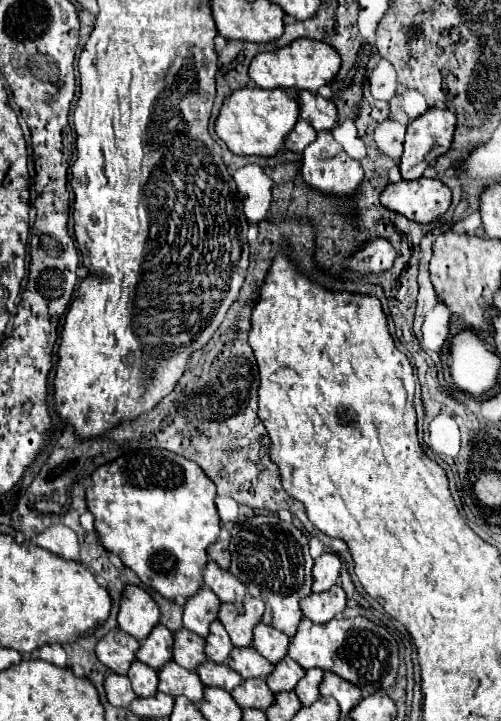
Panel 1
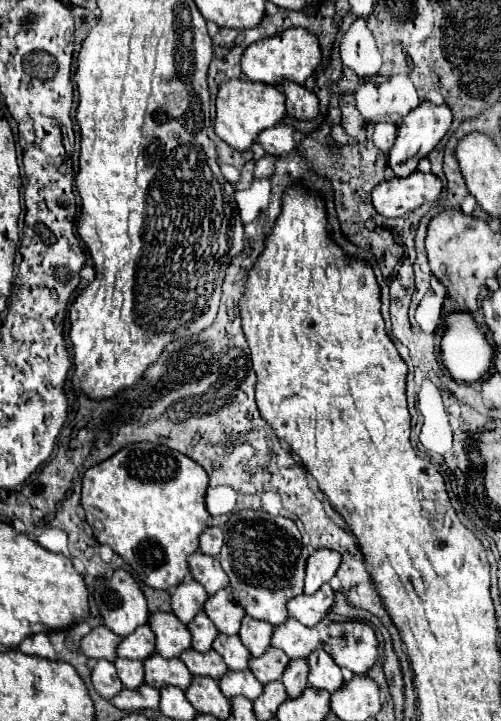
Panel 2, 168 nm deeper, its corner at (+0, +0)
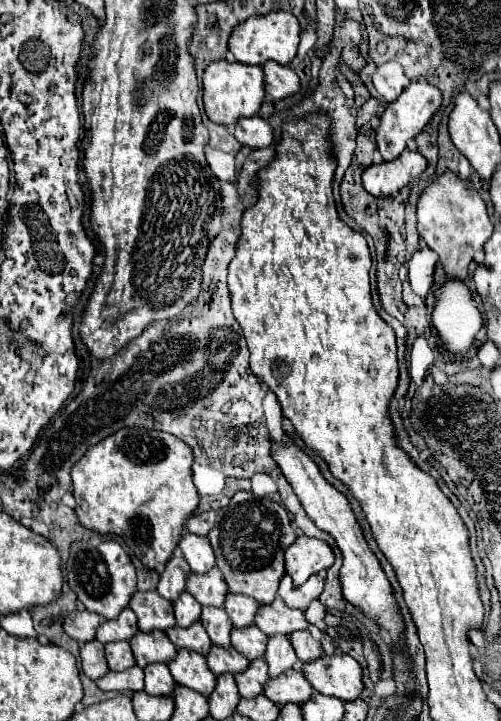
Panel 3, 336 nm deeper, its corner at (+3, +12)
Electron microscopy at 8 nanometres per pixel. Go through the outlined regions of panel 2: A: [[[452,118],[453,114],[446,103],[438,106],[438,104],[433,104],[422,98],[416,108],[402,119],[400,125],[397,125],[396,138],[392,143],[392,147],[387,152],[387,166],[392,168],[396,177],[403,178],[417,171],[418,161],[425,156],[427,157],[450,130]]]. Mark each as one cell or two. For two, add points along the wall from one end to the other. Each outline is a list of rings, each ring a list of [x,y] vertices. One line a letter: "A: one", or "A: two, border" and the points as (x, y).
A: one

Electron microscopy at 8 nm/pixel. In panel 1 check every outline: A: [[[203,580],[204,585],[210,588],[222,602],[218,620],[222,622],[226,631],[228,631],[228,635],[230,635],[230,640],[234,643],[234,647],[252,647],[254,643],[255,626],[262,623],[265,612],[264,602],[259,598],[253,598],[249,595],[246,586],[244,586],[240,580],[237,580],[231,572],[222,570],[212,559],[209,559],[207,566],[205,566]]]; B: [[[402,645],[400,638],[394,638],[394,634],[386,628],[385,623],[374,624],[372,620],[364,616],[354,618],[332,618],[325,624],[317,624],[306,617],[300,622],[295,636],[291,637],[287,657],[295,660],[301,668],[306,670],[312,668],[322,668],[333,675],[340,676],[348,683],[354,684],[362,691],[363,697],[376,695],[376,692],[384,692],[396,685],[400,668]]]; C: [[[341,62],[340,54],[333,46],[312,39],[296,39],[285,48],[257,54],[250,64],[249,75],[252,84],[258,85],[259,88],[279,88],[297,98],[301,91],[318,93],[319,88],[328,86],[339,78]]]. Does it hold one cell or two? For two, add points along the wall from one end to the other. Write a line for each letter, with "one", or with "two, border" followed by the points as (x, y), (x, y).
A: two, border (249, 595), (243, 600), (242, 612), (238, 611), (229, 602), (222, 603)
B: one
C: one

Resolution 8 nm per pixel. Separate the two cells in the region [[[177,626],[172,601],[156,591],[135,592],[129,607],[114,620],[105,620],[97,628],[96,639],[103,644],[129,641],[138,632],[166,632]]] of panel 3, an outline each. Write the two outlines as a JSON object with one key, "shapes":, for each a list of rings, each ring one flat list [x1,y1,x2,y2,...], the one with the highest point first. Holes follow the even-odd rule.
{"shapes":[[[156,591,135,592,128,608,136,613,140,632,166,632,177,626,172,601]],[[131,608,125,609,114,620,105,620,97,628,96,639,103,644,129,641,140,632,136,613]]]}

